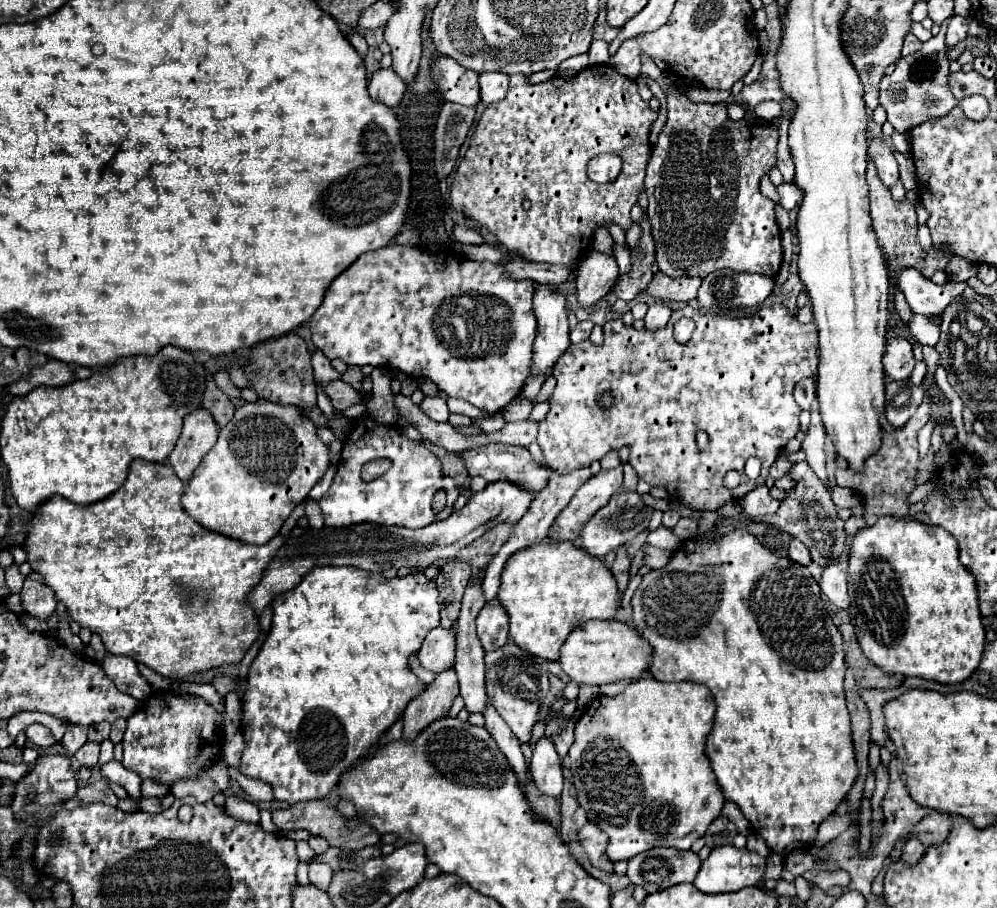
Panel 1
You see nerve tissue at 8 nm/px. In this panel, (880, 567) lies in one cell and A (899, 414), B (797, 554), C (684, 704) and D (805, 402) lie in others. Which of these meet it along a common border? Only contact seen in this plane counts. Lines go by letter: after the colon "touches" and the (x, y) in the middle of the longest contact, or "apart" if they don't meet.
A: apart
B: apart
C: apart
D: apart

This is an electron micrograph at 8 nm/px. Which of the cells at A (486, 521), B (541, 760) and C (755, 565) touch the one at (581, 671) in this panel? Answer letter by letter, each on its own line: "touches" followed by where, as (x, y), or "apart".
A: apart
B: apart
C: touches (648, 642)

